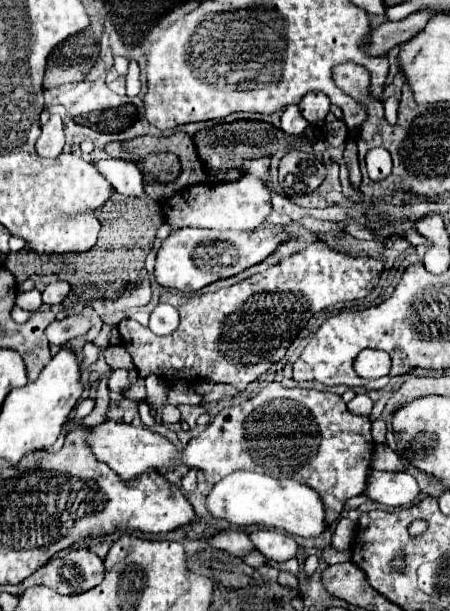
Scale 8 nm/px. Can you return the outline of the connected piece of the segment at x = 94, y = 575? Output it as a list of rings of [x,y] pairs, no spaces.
[[[74,550],[46,564],[46,586],[60,594],[78,594],[104,580],[104,564],[90,550]]]

